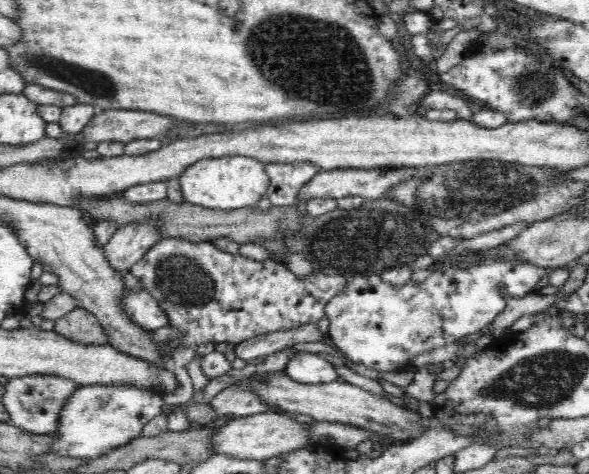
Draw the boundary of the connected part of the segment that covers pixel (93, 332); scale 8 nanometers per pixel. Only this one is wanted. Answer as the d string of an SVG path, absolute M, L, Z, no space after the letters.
M80 307L55 320L54 329L60 335L75 342L102 345L110 341L98 317Z

